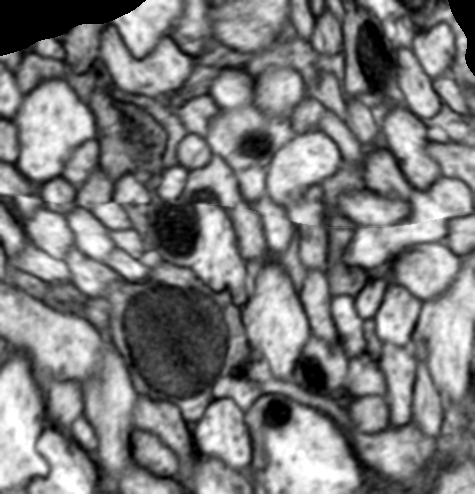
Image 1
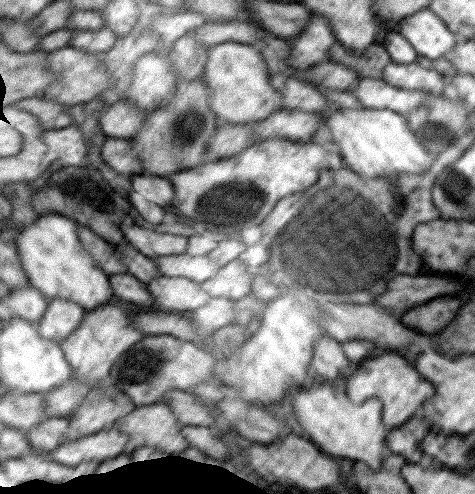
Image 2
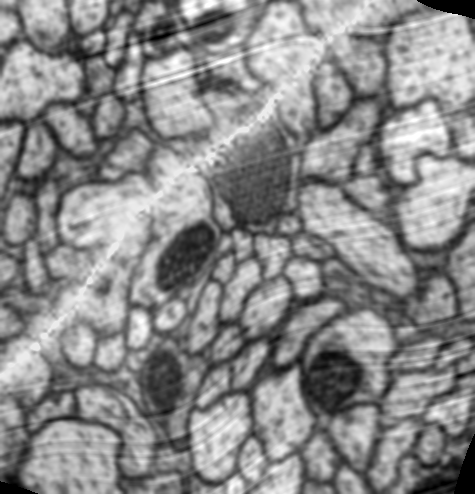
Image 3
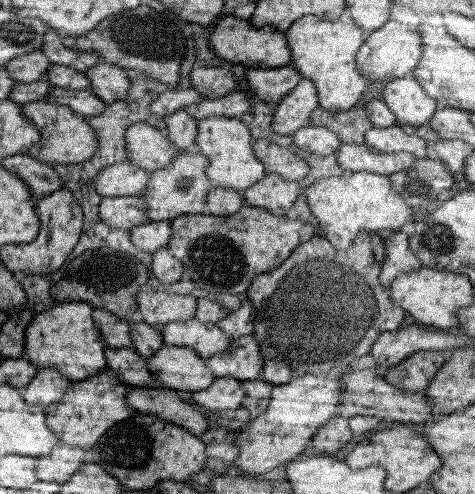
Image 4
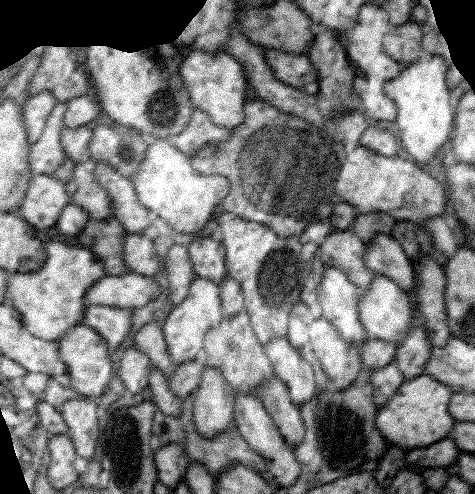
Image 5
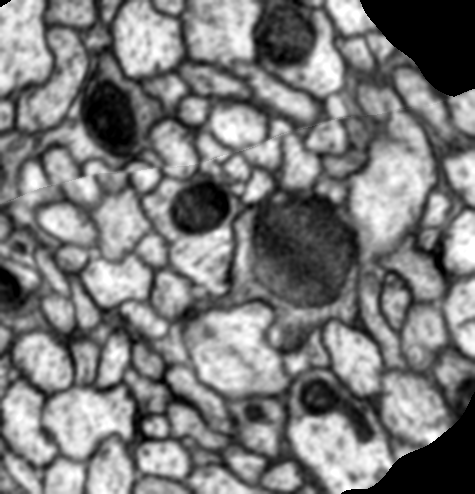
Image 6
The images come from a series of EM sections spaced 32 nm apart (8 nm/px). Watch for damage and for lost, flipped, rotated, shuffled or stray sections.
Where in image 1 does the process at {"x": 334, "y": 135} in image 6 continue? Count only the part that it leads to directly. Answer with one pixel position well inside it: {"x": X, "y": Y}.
{"x": 34, "y": 261}

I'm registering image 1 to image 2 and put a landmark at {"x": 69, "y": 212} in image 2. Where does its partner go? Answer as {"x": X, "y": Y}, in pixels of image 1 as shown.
{"x": 104, "y": 132}

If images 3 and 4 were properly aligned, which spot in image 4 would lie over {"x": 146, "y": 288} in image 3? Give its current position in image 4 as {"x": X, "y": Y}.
{"x": 185, "y": 233}

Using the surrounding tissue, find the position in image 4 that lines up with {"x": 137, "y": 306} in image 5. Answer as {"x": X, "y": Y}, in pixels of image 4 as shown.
{"x": 278, "y": 109}

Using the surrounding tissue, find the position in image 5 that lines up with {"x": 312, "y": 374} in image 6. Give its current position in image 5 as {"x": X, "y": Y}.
{"x": 180, "y": 121}

